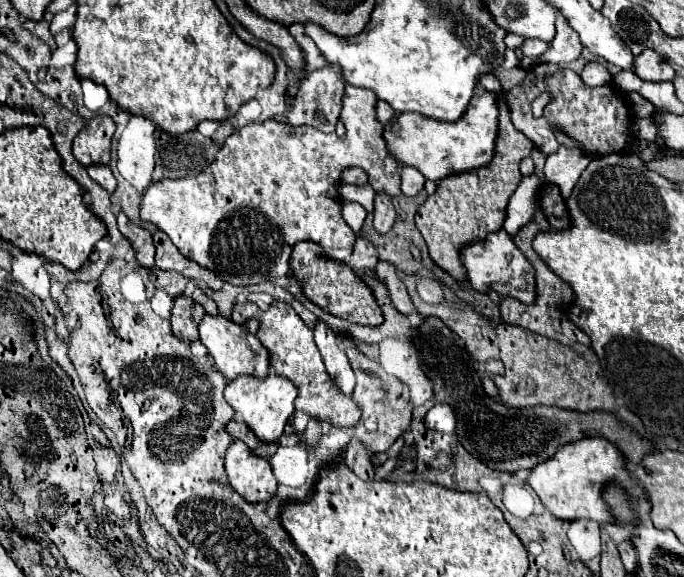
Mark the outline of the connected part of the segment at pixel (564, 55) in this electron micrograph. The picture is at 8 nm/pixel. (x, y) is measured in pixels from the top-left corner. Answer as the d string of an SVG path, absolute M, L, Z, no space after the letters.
M558 11L556 15L556 29L558 29L558 33L556 33L554 41L550 43L548 51L540 59L544 63L548 61L548 63L556 63L556 65L578 59L582 53L582 43L580 43L580 37L576 35L576 31L568 25L562 11Z

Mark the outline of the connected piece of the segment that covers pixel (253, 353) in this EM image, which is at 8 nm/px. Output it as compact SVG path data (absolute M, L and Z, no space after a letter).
M204 315L204 319L198 325L200 329L200 341L206 345L208 353L214 357L218 371L232 381L236 375L256 375L256 377L266 377L270 371L270 353L268 349L260 343L260 339L252 333L246 331L244 325L234 323L232 319L226 319L222 315Z

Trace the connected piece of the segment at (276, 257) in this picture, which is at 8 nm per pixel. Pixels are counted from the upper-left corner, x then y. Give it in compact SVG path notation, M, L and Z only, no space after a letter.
M348 85L346 87L346 93L344 93L344 109L342 109L342 121L346 125L346 137L340 139L335 133L325 134L318 129L312 129L312 127L294 127L290 123L280 123L280 121L274 121L274 119L268 119L264 123L250 123L250 125L244 125L242 129L234 131L226 143L222 145L222 149L218 151L216 155L216 161L206 169L202 171L200 175L196 177L184 177L184 179L164 179L164 181L156 181L156 183L150 183L150 187L144 191L144 197L142 197L142 205L140 205L140 219L144 221L150 221L154 223L160 231L164 231L172 243L180 249L180 253L196 263L200 263L202 267L208 267L210 271L214 271L222 281L228 281L232 285L242 285L242 287L248 287L248 285L256 285L256 283L262 283L262 281L270 281L270 279L276 279L276 277L282 277L282 275L288 275L290 273L290 255L292 255L292 247L298 243L298 241L314 241L318 243L332 259L340 261L340 263L346 263L350 253L352 253L352 247L354 247L354 231L348 227L348 223L344 221L342 217L342 199L338 195L338 185L340 185L340 173L346 169L346 167L361 167L368 174L368 181L373 189L378 193L386 193L390 197L400 195L400 163L396 157L392 157L392 153L388 151L386 147L386 141L384 141L384 125L378 121L376 117L376 101L378 97L368 91L368 89L360 89L360 87L352 87Z

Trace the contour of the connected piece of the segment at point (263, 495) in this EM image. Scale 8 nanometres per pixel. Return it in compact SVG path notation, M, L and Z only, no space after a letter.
M234 439L226 451L226 475L232 487L250 503L272 499L278 487L270 461L256 457L238 439Z

